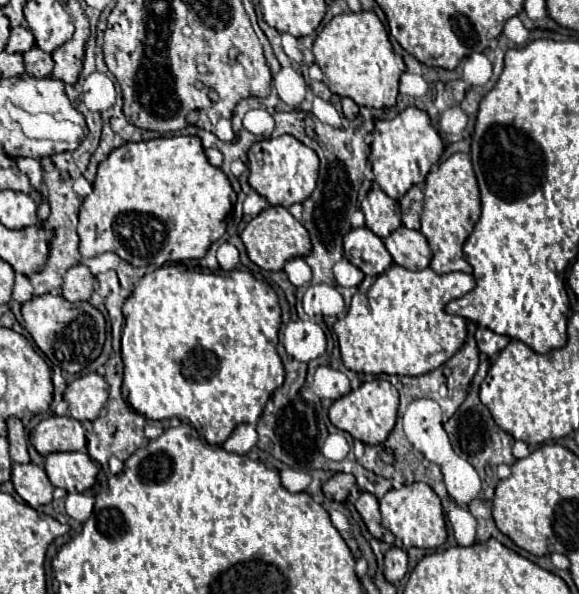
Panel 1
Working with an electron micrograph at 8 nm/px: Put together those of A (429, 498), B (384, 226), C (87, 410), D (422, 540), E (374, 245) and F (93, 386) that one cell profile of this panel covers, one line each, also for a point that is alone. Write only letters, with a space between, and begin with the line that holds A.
A D
B
C F
E

